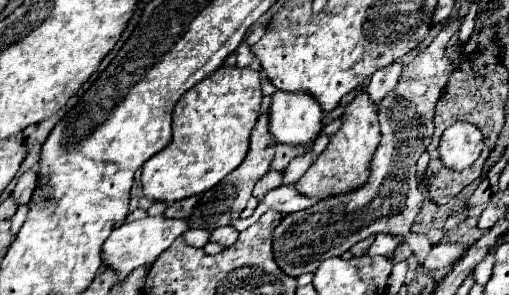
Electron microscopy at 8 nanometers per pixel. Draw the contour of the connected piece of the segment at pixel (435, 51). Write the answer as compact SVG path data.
M463 20L447 24L415 60L403 66L397 86L379 102L379 124L383 138L371 162L369 182L355 192L333 196L313 204L307 210L287 214L275 228L275 262L287 276L299 278L305 272L315 272L323 260L341 256L353 244L371 234L387 232L403 238L411 234L415 216L423 206L423 194L419 190L415 166L433 136L435 104L453 72L453 64L447 60L445 48L461 24Z

